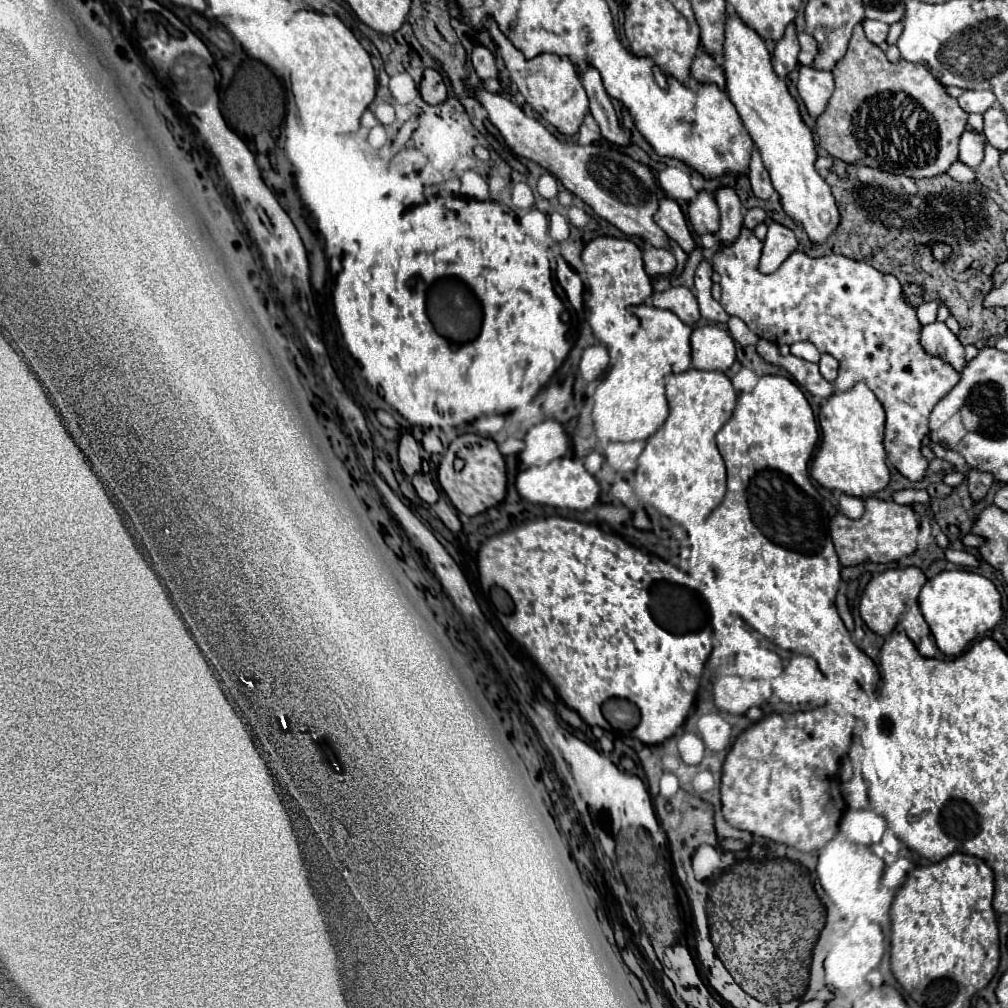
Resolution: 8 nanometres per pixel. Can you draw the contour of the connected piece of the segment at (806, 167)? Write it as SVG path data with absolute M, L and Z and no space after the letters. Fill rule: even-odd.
M734 13L726 15L722 61L728 97L734 103L756 149L760 151L762 163L772 179L776 193L780 195L782 209L790 219L794 219L796 225L806 231L812 247L822 245L838 227L840 211L836 207L830 185L814 169L818 155L812 131L802 121L800 107L790 95L786 83L774 73L770 53L762 37Z

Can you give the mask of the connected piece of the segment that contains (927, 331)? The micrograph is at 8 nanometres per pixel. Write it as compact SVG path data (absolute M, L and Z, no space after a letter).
M934 321L926 327L922 327L920 343L928 355L938 355L946 363L950 363L956 371L962 371L966 365L964 359L964 347L958 341L956 335L946 327L946 323Z

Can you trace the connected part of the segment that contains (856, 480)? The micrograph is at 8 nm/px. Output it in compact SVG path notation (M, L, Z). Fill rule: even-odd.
M856 383L850 391L834 391L818 411L822 443L812 459L810 475L826 489L836 489L860 499L884 489L890 481L882 445L884 419L884 409L866 383Z

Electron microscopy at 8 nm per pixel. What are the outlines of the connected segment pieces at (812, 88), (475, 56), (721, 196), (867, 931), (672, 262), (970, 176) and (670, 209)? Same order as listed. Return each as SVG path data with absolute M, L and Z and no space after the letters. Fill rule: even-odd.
M800 67L798 77L798 93L808 109L808 113L816 119L834 93L834 79L830 71L820 71L814 67Z
M474 47L472 55L470 55L470 61L472 61L472 67L474 67L474 71L476 71L476 75L480 79L498 77L496 59L494 59L494 55L486 47Z
M720 189L716 193L716 203L720 209L720 231L716 233L716 239L720 245L730 245L742 229L742 205L734 189Z
M862 923L858 927L854 927L854 931L846 933L840 941L836 941L832 945L832 949L828 951L826 959L824 959L824 973L826 973L826 981L838 989L838 991L846 991L846 989L854 989L854 987L860 987L860 985L867 984L868 991L876 989L883 984L882 976L879 975L881 972L874 969L874 965L878 967L884 961L888 961L890 965L890 956L887 947L884 953L884 935L882 935L882 929L876 925L876 923ZM883 955L883 958L882 958ZM874 969L874 970L872 970Z
M646 249L642 253L642 259L644 259L644 267L646 267L646 273L650 277L656 277L656 275L672 275L674 269L676 269L676 259L674 255L668 251L668 249Z
M956 161L948 171L946 171L954 181L958 181L958 183L970 183L970 181L974 181L974 171L970 169L970 167L966 167L964 163L960 163L960 161Z
M662 199L660 207L654 215L654 221L658 223L658 227L670 237L674 239L686 253L690 253L694 249L694 239L692 233L688 229L688 223L678 207L678 203L674 199Z

